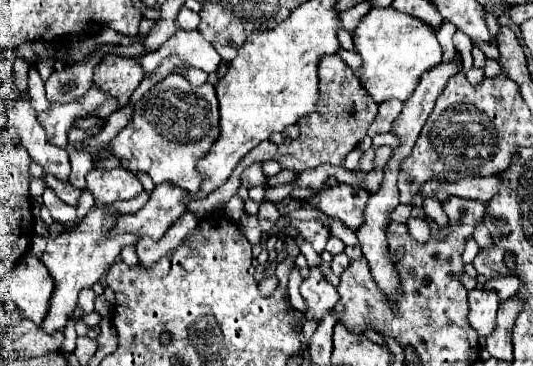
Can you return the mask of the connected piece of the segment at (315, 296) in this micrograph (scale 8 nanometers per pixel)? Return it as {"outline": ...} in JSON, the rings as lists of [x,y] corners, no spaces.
{"outline":[[[320,267],[310,269],[310,277],[300,285],[300,295],[306,303],[306,319],[318,323],[322,321],[322,317],[326,317],[326,313],[332,311],[338,301],[336,287],[324,281]]]}

